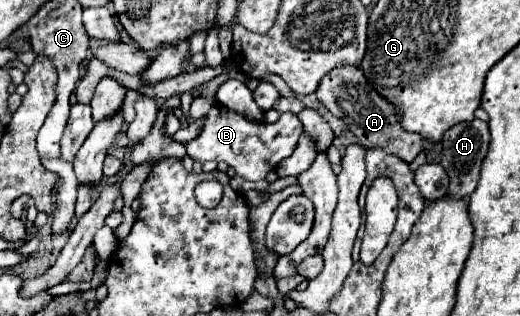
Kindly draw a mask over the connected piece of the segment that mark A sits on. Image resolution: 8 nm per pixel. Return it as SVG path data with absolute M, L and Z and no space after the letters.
M344 65L326 73L316 91L318 101L338 119L342 119L350 131L360 139L362 147L380 147L390 155L400 157L406 163L412 163L414 157L422 151L424 139L418 133L406 133L400 125L400 119L394 111L394 105L380 97L362 75L360 67Z

